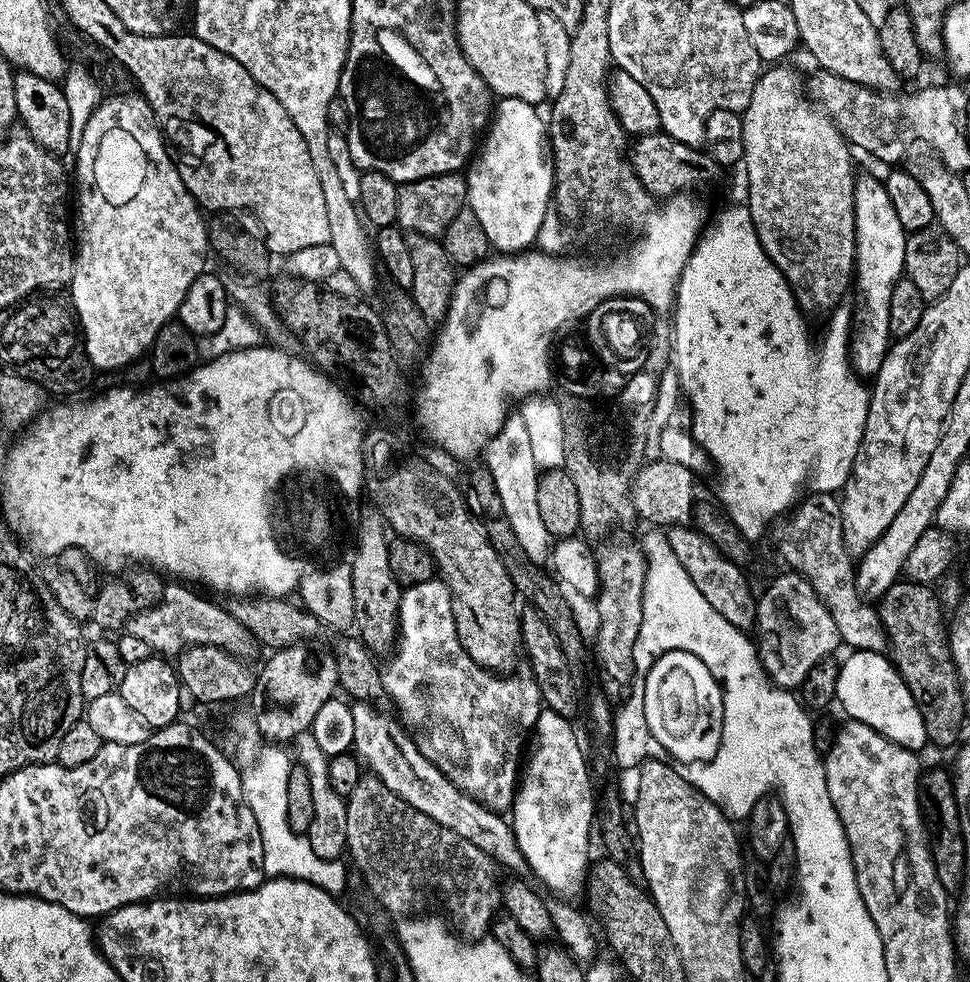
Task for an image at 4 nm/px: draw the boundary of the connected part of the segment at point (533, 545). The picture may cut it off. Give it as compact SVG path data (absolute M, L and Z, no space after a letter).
M520 414L509 415L504 421L502 430L498 430L498 434L493 436L488 444L487 456L486 470L494 478L494 486L498 486L498 498L502 498L506 518L510 518L514 538L518 538L518 544L522 546L522 550L526 550L526 554L534 563L547 565L550 560L550 537L538 511L538 482L541 469L534 460L529 431L526 430L526 422Z

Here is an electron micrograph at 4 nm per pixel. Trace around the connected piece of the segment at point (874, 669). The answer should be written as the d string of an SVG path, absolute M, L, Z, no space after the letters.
M852 650L847 654L849 656L840 664L835 699L837 705L844 707L843 715L850 720L866 722L866 726L903 748L920 750L923 744L927 745L926 722L922 722L922 714L895 663L884 652Z

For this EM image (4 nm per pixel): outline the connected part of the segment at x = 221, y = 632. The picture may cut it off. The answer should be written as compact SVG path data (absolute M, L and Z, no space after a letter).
M184 582L165 583L160 603L147 608L145 612L137 612L127 621L126 631L134 634L134 638L143 638L152 647L153 653L164 658L179 657L185 648L194 644L214 646L226 650L232 656L248 658L258 648L258 641L250 630L238 622L238 618L230 615L227 607L220 605L219 608L214 601L188 588L191 587Z

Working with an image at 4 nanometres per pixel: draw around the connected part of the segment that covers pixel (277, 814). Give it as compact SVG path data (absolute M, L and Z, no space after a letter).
M266 744L260 749L252 765L244 770L246 785L245 800L251 806L255 821L258 823L263 836L263 868L269 879L290 877L292 880L308 881L312 885L325 889L335 896L346 888L348 874L339 860L320 859L312 851L307 835L295 832L289 826L286 814L287 779L292 767L291 757L284 752L283 747L276 744Z

